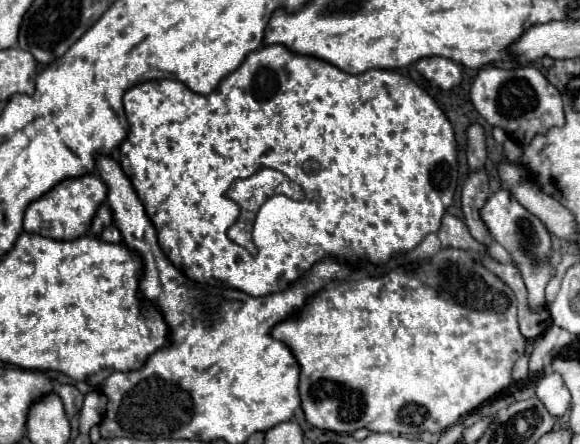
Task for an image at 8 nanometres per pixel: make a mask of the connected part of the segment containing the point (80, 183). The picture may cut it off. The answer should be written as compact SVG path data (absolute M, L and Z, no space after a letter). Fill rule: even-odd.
M87 174L81 178L63 180L53 190L49 190L45 196L29 204L25 212L23 228L29 234L33 232L39 236L49 236L53 240L75 240L89 232L89 224L97 208L105 202L105 198L107 198L107 184L99 176Z

